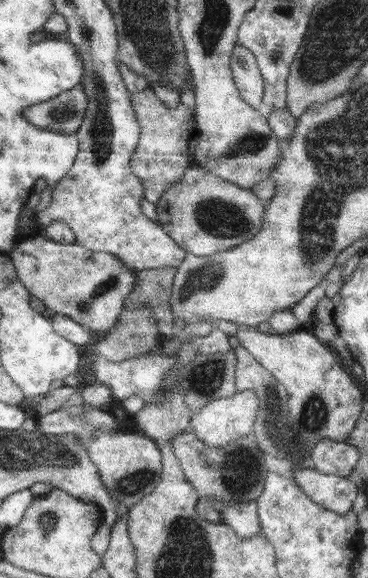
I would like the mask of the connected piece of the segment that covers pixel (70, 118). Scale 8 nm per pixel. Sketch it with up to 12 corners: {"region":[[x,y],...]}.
{"region":[[82,85],[24,108],[44,129],[73,136],[88,106]]}

